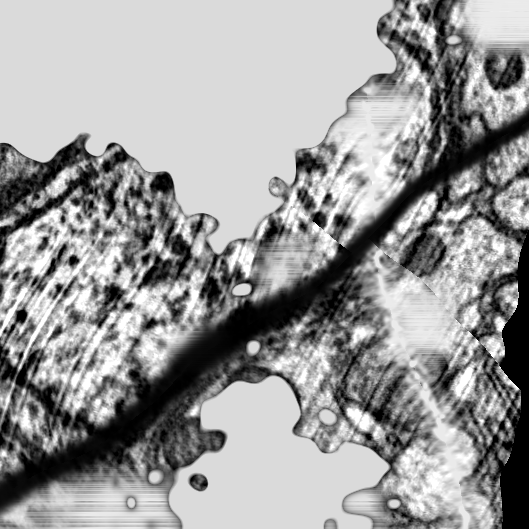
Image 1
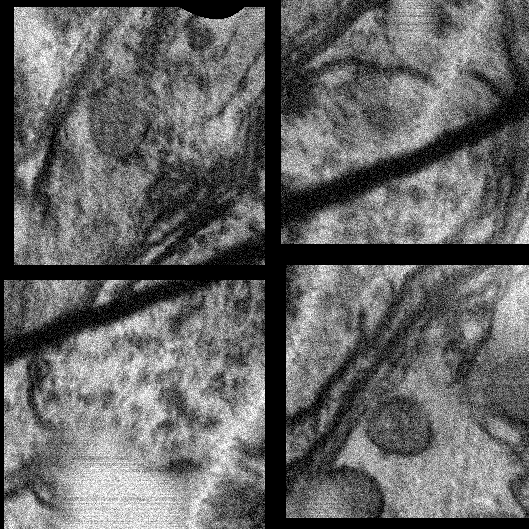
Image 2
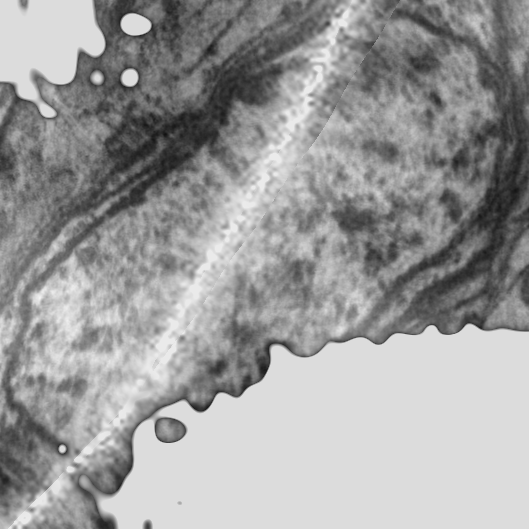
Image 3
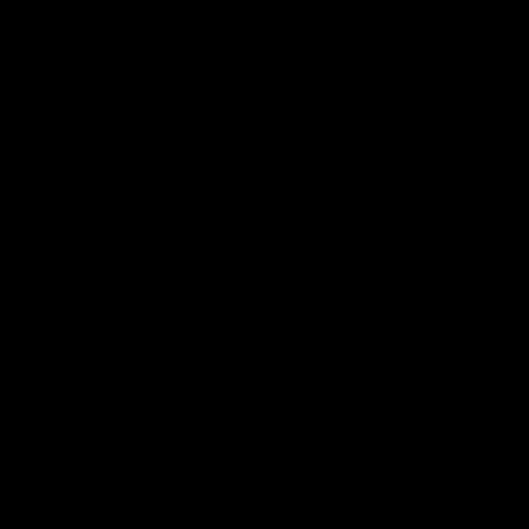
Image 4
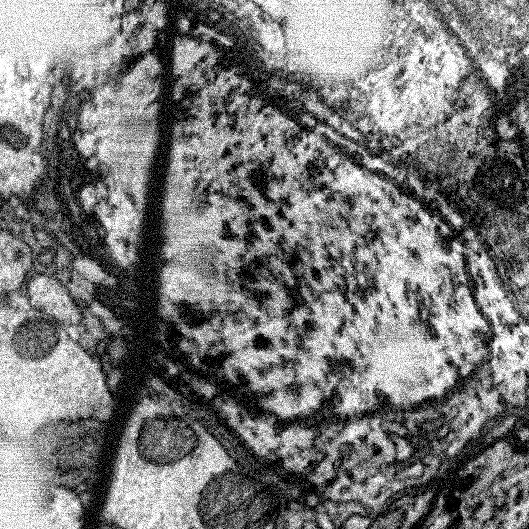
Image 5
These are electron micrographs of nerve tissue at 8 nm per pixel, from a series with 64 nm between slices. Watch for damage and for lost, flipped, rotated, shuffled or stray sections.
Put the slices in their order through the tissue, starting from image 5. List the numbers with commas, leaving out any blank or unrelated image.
5, 3, 2, 1

